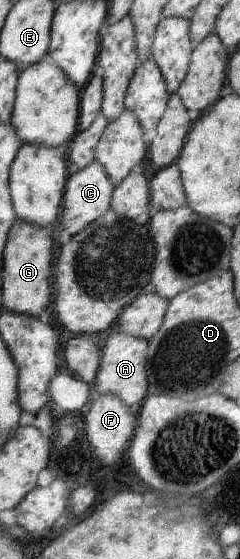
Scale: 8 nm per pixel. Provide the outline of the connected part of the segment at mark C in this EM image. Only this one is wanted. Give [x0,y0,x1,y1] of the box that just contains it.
[57,161,116,238]

